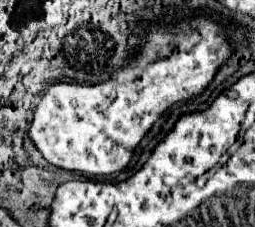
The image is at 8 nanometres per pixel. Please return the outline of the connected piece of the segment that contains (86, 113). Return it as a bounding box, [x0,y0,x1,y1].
[30,21,232,178]

